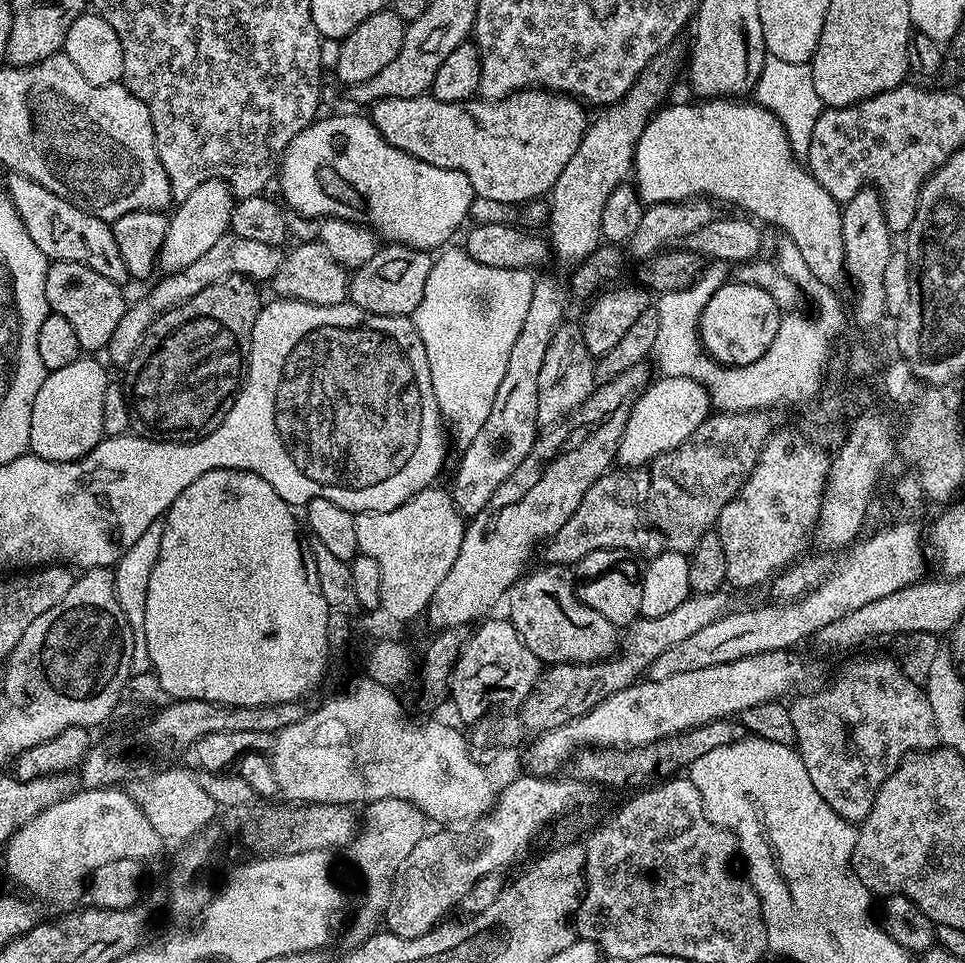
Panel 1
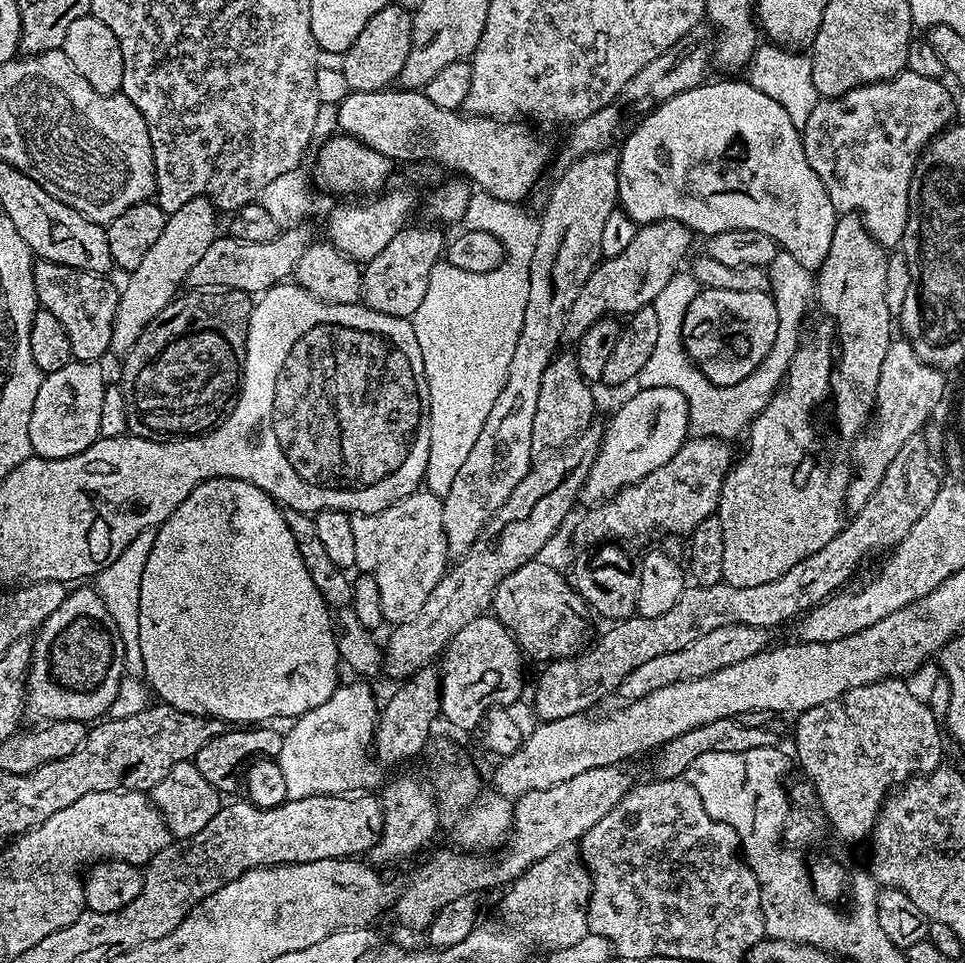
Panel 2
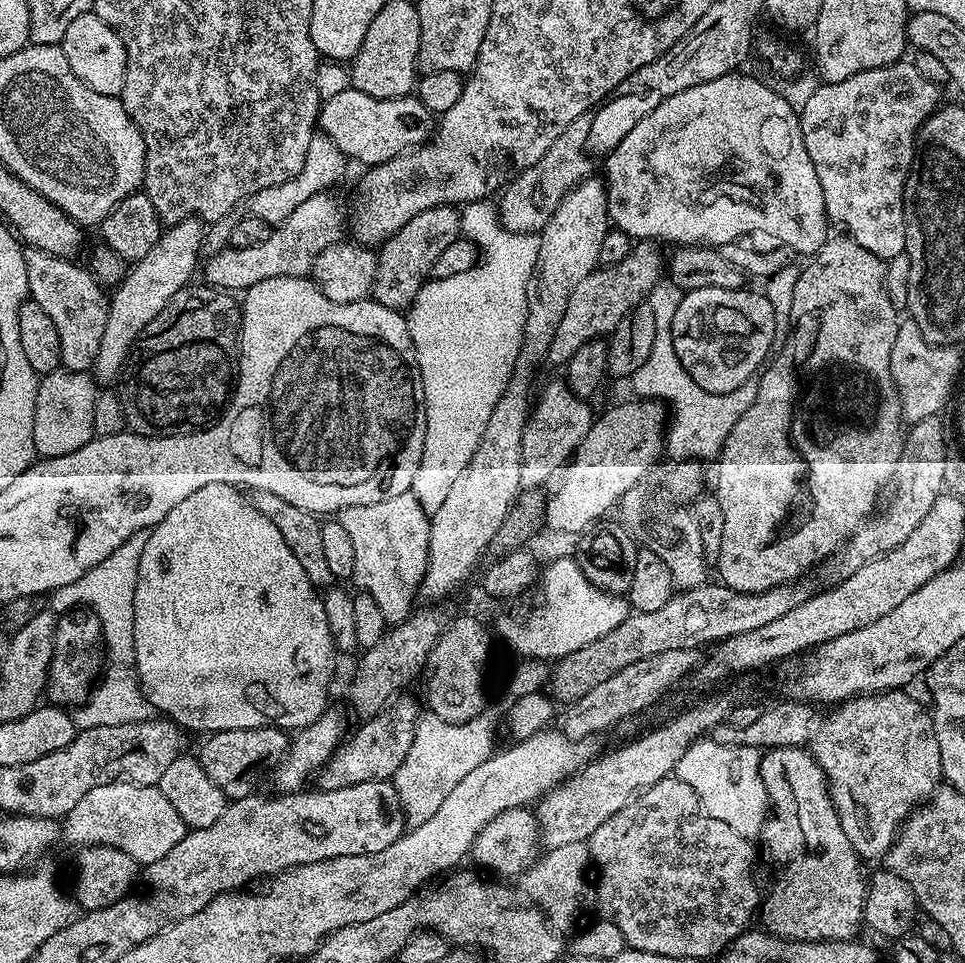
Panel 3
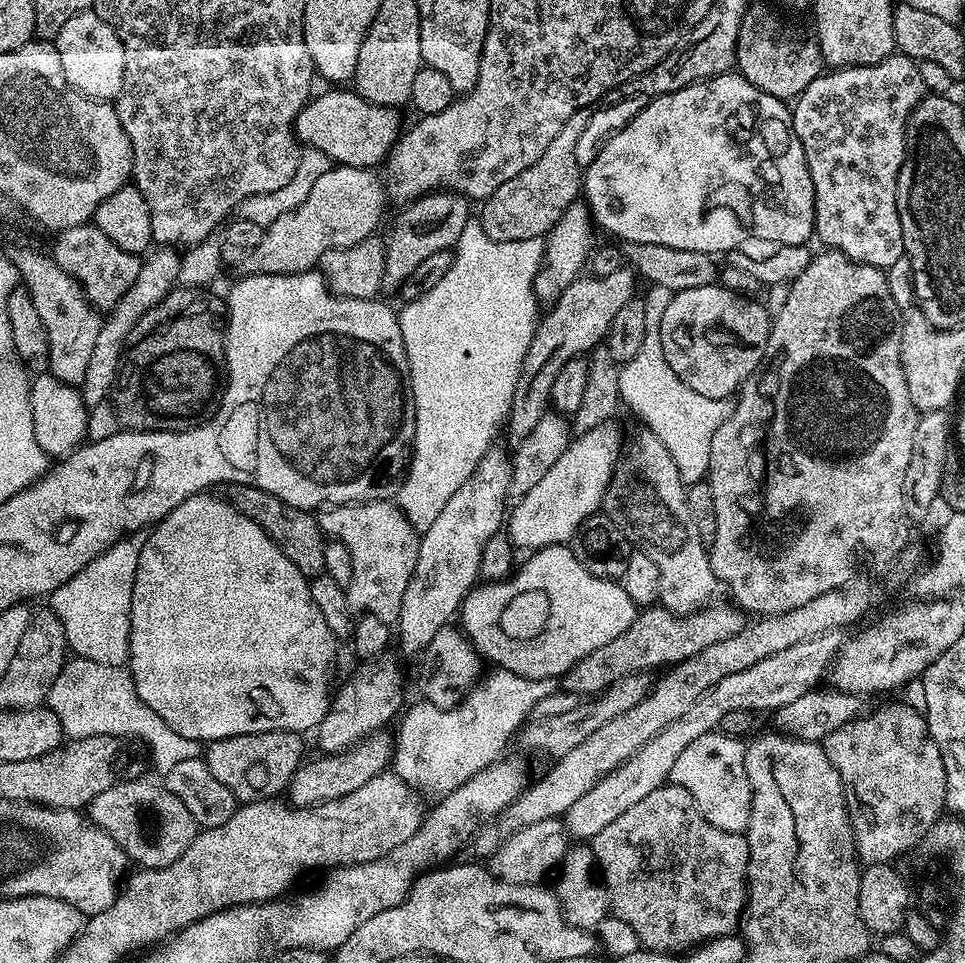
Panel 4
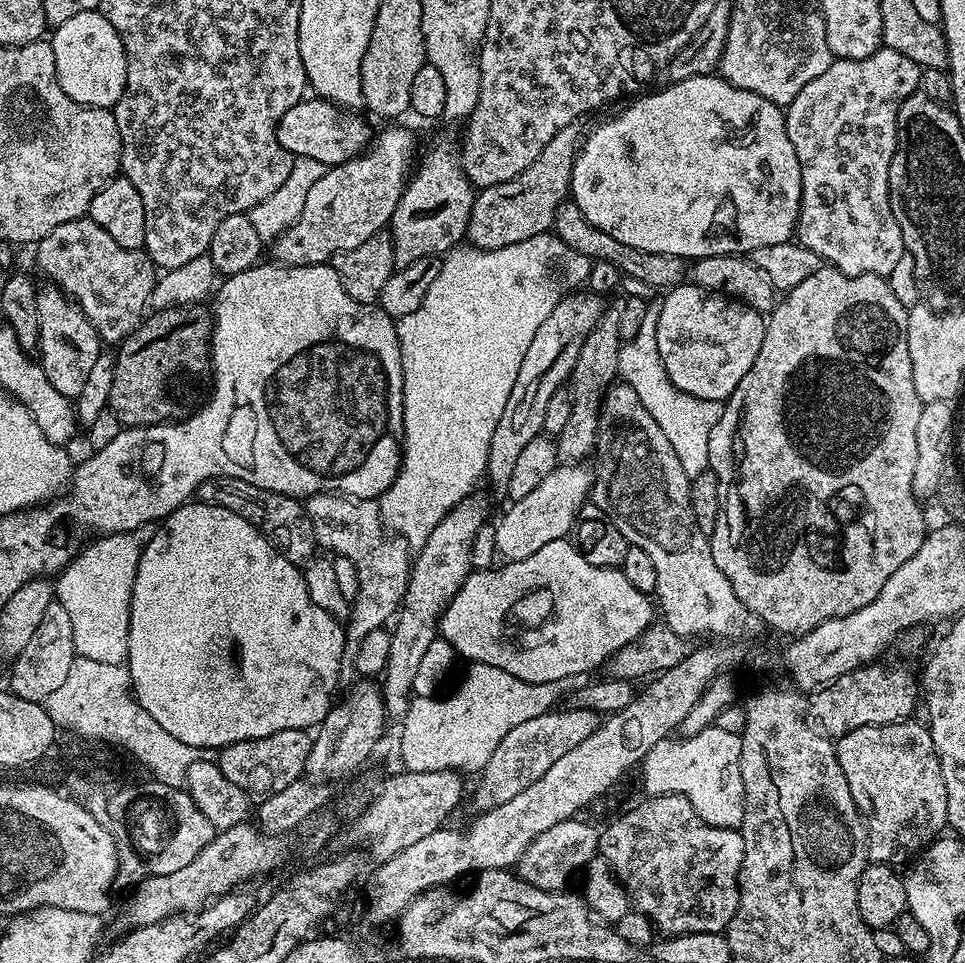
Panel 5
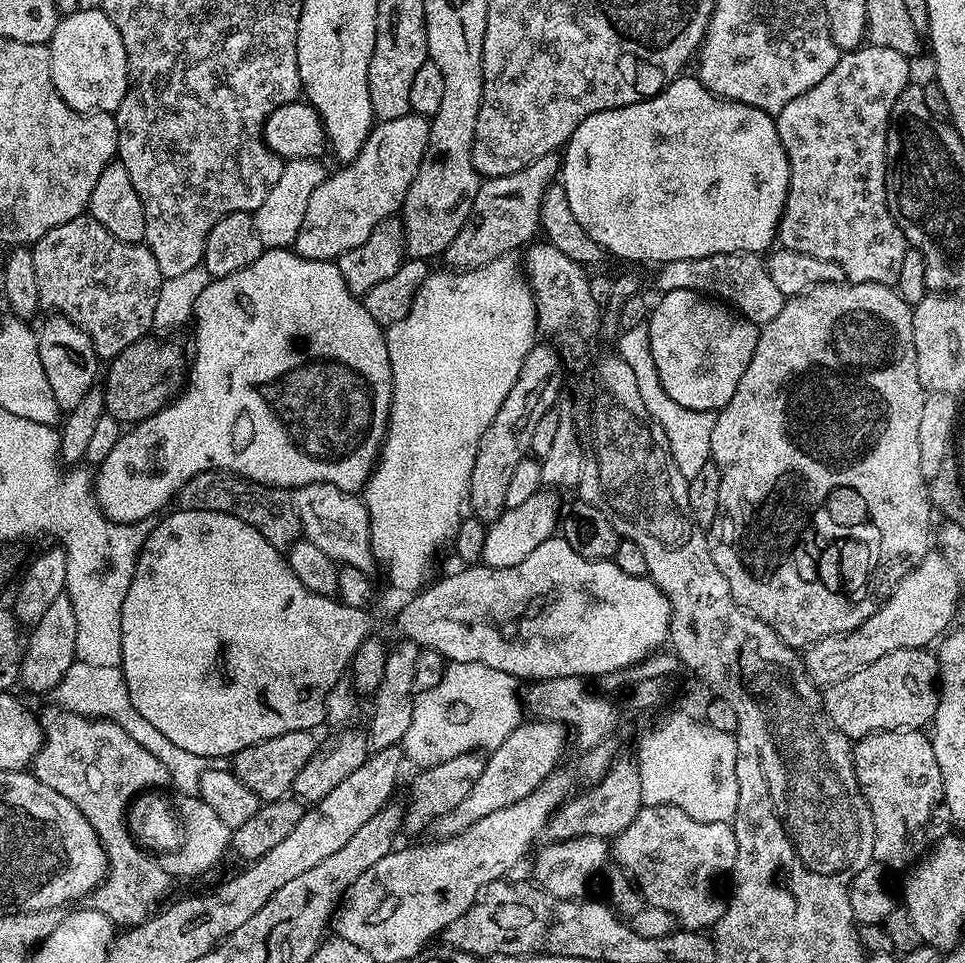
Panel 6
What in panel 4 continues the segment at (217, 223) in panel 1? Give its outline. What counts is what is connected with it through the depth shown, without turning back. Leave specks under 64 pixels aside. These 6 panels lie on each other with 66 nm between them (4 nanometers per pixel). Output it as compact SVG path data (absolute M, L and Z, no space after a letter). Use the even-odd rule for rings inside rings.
M160 246L147 259L141 263L134 286L130 286L130 290L126 290L126 294L120 299L119 304L111 309L101 323L98 343L94 346L82 385L84 403L89 408L105 403L111 397L116 386L116 375L120 373L120 359L124 357L124 346L130 330L134 330L134 326L144 317L145 312L149 312L154 305L162 302L164 297L177 287L181 259L181 253L177 249Z

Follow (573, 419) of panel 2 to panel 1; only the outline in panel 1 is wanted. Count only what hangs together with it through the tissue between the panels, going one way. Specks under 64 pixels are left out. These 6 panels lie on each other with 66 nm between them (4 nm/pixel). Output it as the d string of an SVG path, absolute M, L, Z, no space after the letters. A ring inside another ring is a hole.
M561 323L550 346L546 346L546 358L538 373L538 425L555 426L568 419L597 387L594 358L582 342L580 324Z

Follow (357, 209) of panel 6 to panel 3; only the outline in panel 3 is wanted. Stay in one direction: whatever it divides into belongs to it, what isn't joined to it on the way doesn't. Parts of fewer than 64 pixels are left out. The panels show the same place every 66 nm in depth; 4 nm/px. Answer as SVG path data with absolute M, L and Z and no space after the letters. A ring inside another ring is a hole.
M325 190L307 198L306 202L302 202L292 214L269 231L266 242L245 248L227 246L207 257L202 264L203 283L229 294L240 294L258 282L266 282L266 278L307 277L314 258L326 250L326 246L341 243L346 236L345 209L340 209L339 202L331 194L331 191Z

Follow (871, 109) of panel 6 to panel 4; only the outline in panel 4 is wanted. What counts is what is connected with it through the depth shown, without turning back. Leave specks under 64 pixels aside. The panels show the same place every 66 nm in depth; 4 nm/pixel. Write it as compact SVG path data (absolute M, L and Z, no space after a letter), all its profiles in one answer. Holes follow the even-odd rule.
M893 54L882 58L882 62L877 64L859 64L849 68L834 68L825 71L806 90L802 90L799 96L795 97L791 105L792 129L794 134L798 134L798 142L802 142L802 150L806 154L806 166L810 170L810 178L814 184L814 222L816 230L815 239L821 240L825 249L846 254L852 260L857 260L860 264L869 264L881 270L887 270L898 262L898 258L906 255L904 250L904 239L902 238L902 222L898 214L898 202L896 201L896 175L900 173L900 167L904 161L904 142L906 139L906 129L908 126L908 116L918 106L920 100L926 95L926 89L922 82L917 68L917 61L911 60L903 54Z

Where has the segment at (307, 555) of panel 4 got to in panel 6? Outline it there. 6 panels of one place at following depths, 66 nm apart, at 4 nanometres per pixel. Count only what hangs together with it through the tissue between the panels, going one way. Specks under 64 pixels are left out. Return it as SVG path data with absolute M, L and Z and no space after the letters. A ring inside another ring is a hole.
M203 472L194 474L186 486L182 486L178 493L178 504L186 510L214 510L222 514L230 514L234 518L242 518L270 546L281 550L288 549L295 540L301 539L300 519L298 510L294 510L292 493L286 488L273 488L271 484L259 484L248 480L244 476L236 476L231 472Z

